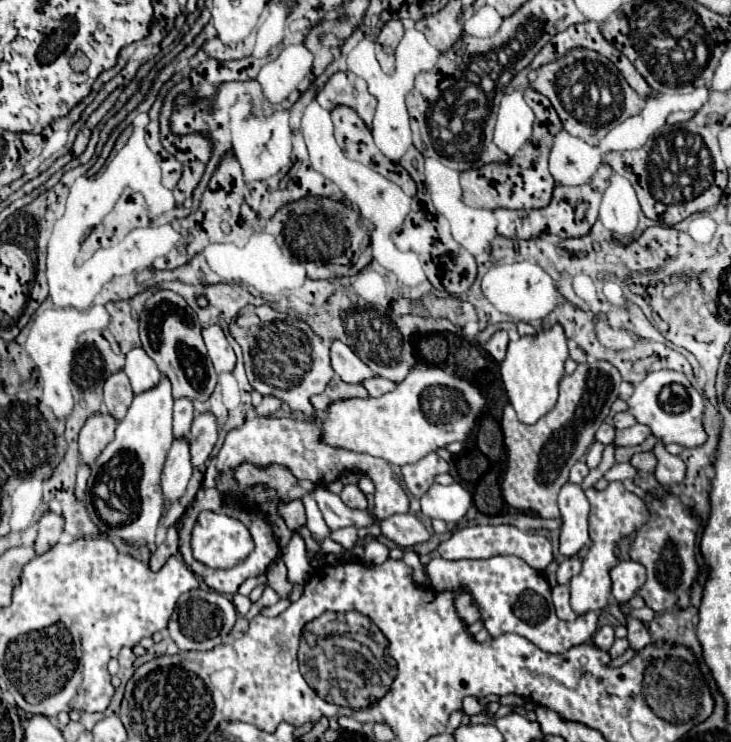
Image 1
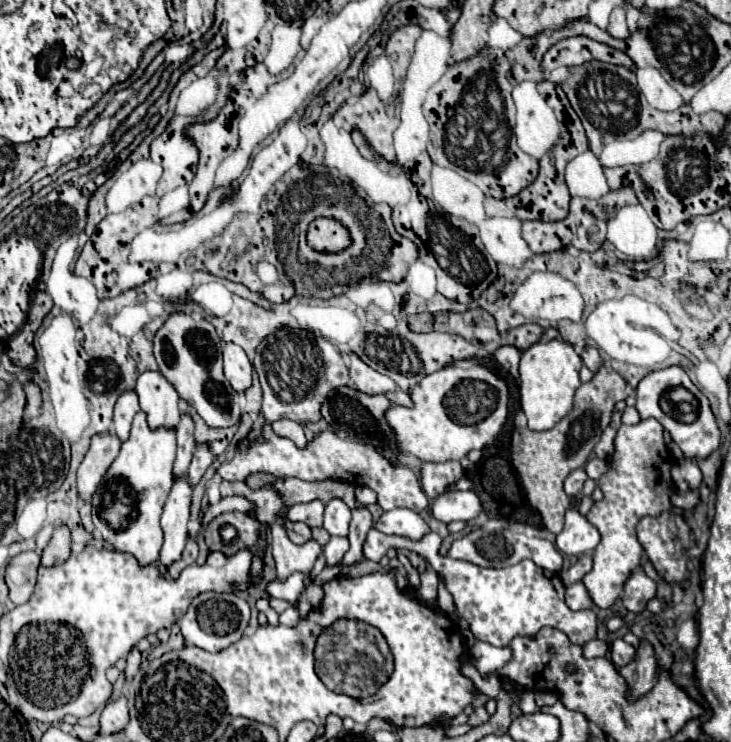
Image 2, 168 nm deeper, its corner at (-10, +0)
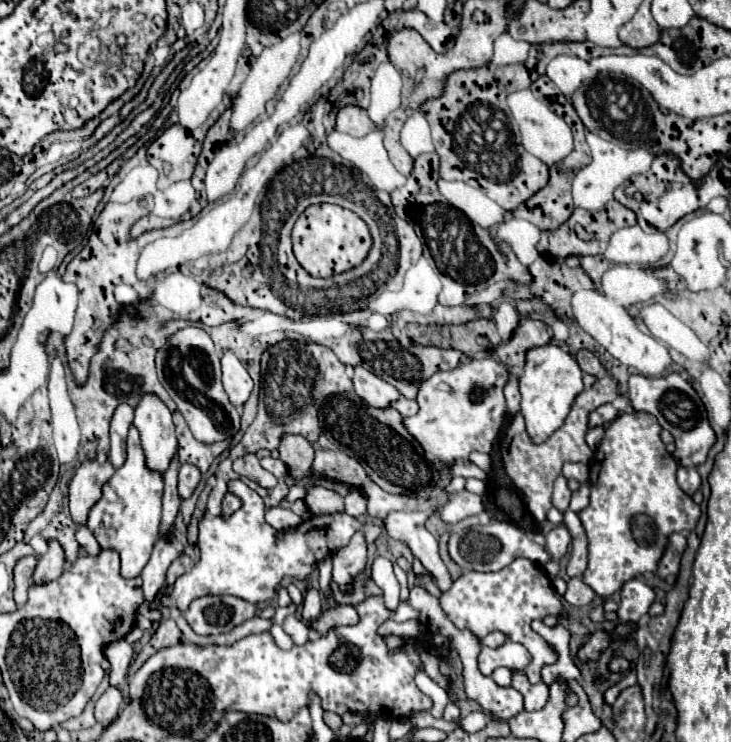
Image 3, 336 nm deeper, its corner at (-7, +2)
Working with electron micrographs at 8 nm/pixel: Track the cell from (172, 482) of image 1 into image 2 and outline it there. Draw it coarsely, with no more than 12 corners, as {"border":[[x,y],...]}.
{"border":[[174,477],[162,513],[160,563],[180,559],[188,539],[192,487]]}

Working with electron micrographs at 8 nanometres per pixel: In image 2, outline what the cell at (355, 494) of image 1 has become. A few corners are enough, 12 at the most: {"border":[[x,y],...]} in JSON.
{"border":[[366,507],[352,509],[350,549],[344,565],[362,559],[362,543],[374,523]]}

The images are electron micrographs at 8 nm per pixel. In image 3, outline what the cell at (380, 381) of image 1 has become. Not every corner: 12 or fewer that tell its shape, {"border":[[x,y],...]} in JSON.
{"border":[[401,397],[391,407],[403,417],[419,411],[417,401]]}

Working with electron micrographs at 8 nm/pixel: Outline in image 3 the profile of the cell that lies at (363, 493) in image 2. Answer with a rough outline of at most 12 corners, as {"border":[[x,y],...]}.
{"border":[[351,489],[345,497],[345,513],[361,517],[367,511],[367,499]]}

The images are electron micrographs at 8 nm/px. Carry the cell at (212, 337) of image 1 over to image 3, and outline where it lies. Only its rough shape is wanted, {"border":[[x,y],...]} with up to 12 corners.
{"border":[[223,353],[223,387],[235,407],[245,405],[253,381],[233,355]]}

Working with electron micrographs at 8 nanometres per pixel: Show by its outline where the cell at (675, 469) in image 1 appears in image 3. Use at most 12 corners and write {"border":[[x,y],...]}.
{"border":[[679,467],[677,481],[687,495],[701,485],[695,467]]}

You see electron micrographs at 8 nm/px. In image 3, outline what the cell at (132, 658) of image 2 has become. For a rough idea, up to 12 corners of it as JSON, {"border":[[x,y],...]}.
{"border":[[109,687],[95,703],[95,719],[111,721],[121,707],[121,691]]}

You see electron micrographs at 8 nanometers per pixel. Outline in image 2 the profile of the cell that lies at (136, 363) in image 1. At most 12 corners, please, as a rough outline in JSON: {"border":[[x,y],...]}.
{"border":[[144,371],[136,393],[152,429],[176,427],[178,393],[160,371]]}

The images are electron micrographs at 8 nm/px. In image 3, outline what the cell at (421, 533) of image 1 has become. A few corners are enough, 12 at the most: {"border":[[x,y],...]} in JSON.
{"border":[[515,559],[497,573],[463,573],[441,595],[459,629],[503,631],[531,653],[541,681],[553,649],[531,621],[559,615],[543,569]]}

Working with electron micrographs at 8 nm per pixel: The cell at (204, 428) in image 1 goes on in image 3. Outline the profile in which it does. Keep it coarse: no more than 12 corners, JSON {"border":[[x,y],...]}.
{"border":[[189,463],[179,467],[179,499],[189,499],[201,473]]}

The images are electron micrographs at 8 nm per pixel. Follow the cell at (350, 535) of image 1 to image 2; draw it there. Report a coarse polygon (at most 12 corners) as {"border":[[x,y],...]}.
{"border":[[330,539],[324,547],[326,563],[340,563],[342,555],[350,549],[350,541]]}

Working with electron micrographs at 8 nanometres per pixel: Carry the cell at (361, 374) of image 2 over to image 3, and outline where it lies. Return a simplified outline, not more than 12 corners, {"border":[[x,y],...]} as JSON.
{"border":[[355,367],[355,393],[367,405],[385,409],[401,397],[387,381]]}

